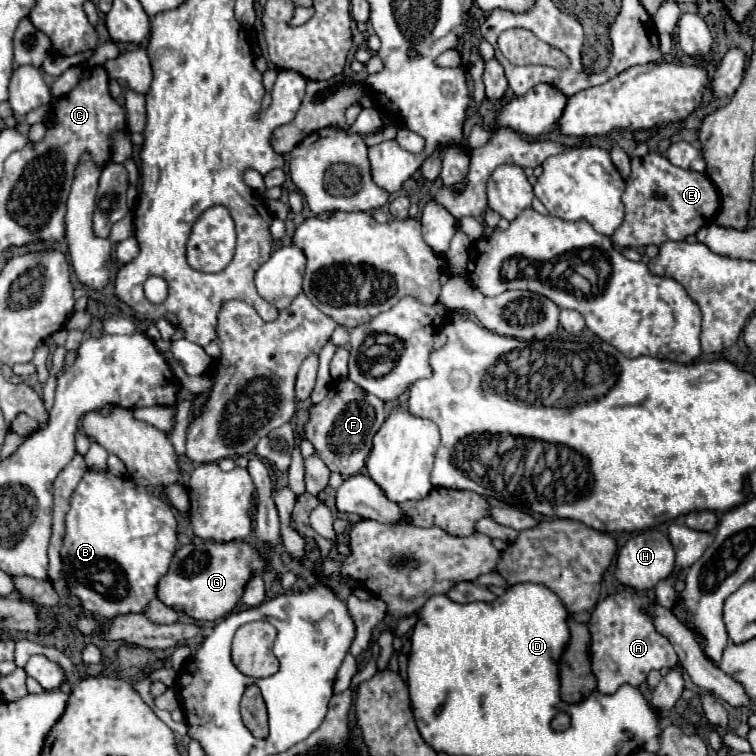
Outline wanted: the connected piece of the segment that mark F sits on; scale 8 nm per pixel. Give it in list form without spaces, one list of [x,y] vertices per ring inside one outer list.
[[[352,380],[332,382],[328,394],[322,402],[312,404],[308,410],[308,422],[304,426],[304,438],[312,442],[316,456],[332,470],[340,472],[344,478],[356,476],[372,450],[372,438],[386,420],[384,402],[374,394],[364,392]]]

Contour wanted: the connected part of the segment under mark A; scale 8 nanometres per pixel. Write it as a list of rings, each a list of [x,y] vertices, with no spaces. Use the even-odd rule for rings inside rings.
[[[628,590],[616,592],[606,600],[598,602],[592,618],[590,618],[590,634],[592,634],[592,672],[598,680],[598,692],[614,694],[620,686],[642,686],[650,670],[674,668],[678,664],[678,656],[672,650],[670,642],[656,632],[650,616],[642,612],[652,600],[636,596]]]

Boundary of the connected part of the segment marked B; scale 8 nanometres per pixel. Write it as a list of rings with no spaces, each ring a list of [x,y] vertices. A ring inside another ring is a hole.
[[[110,472],[84,474],[70,500],[70,510],[66,514],[66,536],[60,556],[68,588],[82,600],[82,606],[88,614],[98,620],[114,620],[122,614],[146,612],[150,602],[156,598],[158,582],[166,576],[176,548],[178,522],[168,502],[126,476],[114,476]]]

